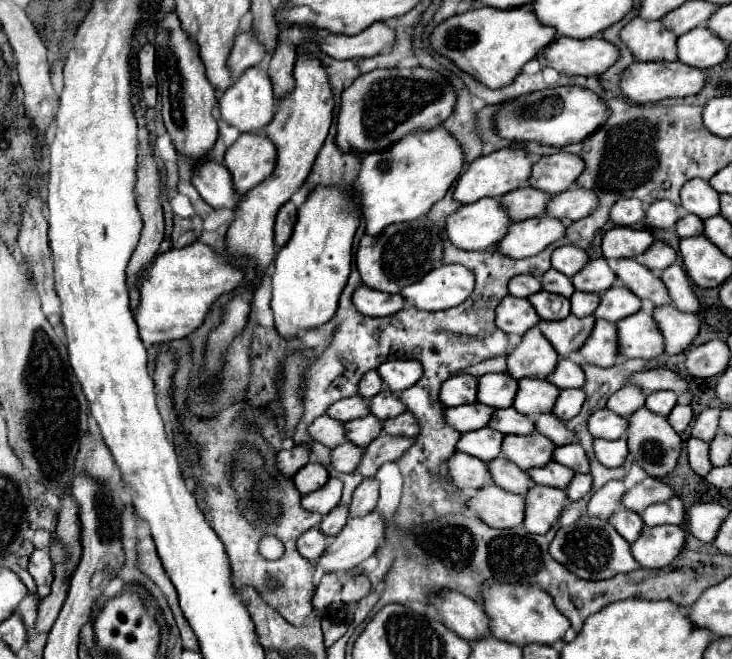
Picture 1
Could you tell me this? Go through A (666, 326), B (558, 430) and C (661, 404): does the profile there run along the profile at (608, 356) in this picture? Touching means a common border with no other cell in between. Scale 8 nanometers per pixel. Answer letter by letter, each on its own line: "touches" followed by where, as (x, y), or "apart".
A: apart
B: apart
C: apart

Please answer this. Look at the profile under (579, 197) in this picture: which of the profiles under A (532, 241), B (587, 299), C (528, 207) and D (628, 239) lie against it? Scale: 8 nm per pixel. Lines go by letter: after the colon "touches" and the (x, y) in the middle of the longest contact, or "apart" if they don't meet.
A: touches (557, 218)
B: apart
C: touches (547, 205)
D: apart

